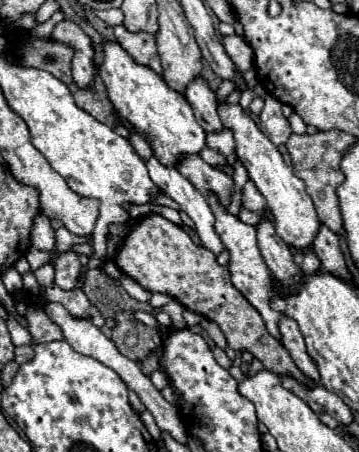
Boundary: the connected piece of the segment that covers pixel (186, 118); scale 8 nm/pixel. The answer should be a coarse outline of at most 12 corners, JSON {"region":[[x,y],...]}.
{"region":[[119,44],[99,74],[165,166],[205,148],[191,104]]}

